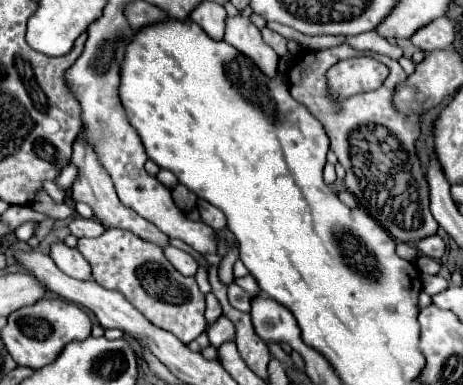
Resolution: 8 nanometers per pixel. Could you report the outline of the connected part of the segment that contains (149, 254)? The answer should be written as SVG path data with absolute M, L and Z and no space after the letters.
M105 229L105 233L95 239L79 239L77 249L89 261L95 281L105 289L121 291L127 301L155 327L173 333L185 345L205 331L205 295L199 291L193 277L183 277L171 267L163 249L155 243L143 241L125 229Z

